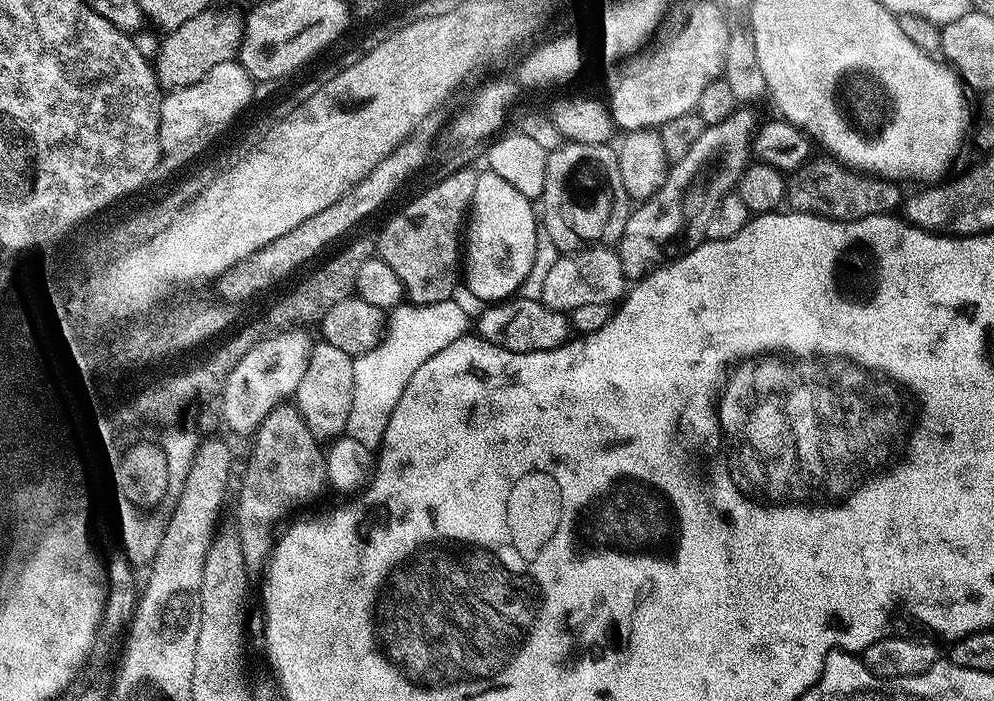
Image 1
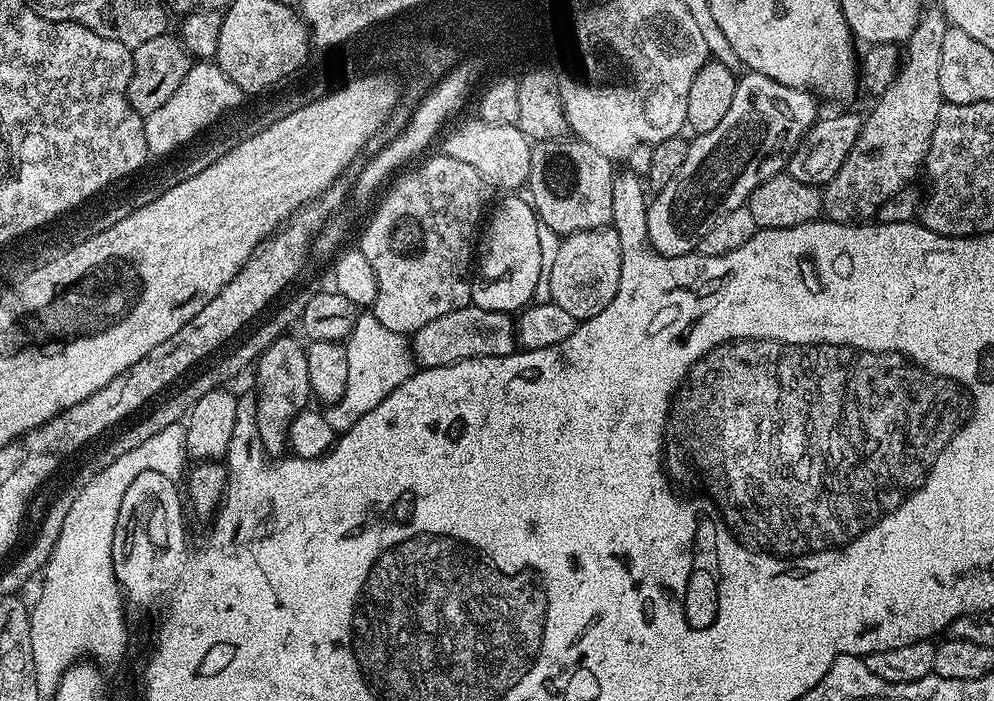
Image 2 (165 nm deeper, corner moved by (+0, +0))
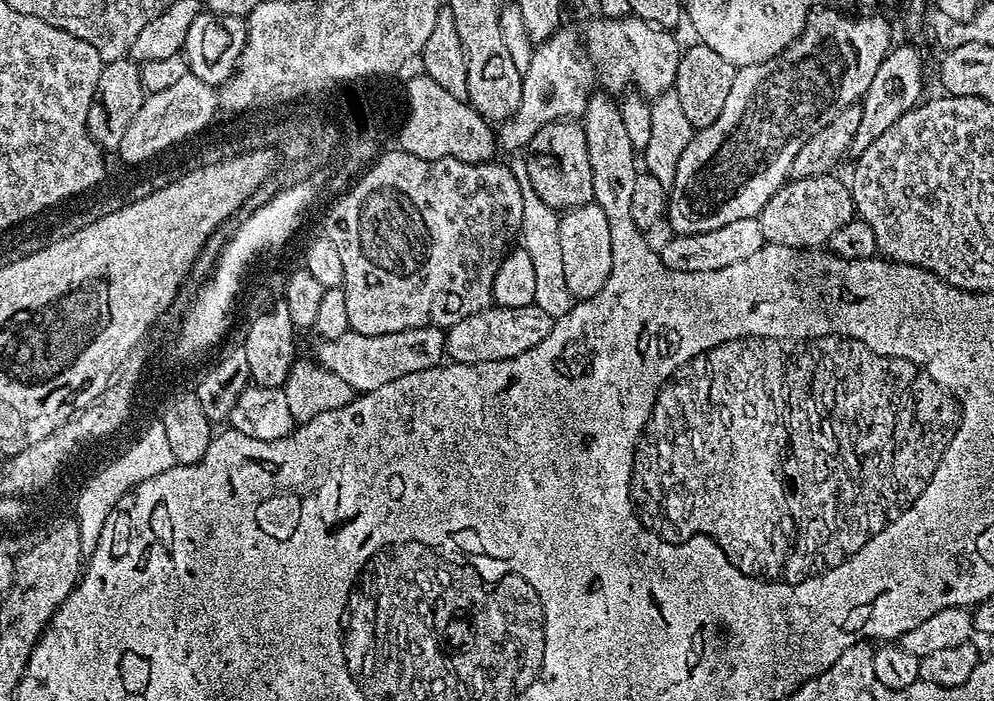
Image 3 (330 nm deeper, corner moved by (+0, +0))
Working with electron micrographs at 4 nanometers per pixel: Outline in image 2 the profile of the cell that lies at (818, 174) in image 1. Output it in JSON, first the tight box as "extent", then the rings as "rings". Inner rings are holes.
{"extent":[823,6,950,224],"rings":[[[934,6],[925,11],[916,24],[916,29],[908,35],[902,48],[900,70],[885,92],[879,93],[872,113],[863,117],[860,133],[846,154],[846,162],[834,174],[829,184],[823,185],[823,215],[839,224],[858,224],[868,222],[876,215],[876,211],[891,195],[911,185],[915,176],[921,171],[926,154],[930,150],[930,142],[934,134],[934,122],[938,122],[938,110],[942,103],[938,86],[938,69],[942,62],[942,38],[946,38],[950,25],[939,7]]]}

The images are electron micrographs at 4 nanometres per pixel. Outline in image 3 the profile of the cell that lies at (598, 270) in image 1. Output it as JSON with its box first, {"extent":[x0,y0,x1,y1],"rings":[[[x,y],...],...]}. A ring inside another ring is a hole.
{"extent":[559,203,612,300],"rings":[[[596,203],[583,204],[567,209],[559,217],[559,249],[562,250],[562,267],[569,294],[576,300],[588,300],[606,286],[612,269],[612,247],[610,246],[610,222]]]}

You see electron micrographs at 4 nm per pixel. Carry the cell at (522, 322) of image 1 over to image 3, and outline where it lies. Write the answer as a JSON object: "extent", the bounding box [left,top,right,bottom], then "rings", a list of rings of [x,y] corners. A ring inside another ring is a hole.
{"extent":[314,328,446,394],"rings":[[[411,328],[398,330],[394,334],[367,336],[349,330],[333,340],[320,340],[317,345],[314,356],[318,363],[326,370],[338,374],[338,378],[349,384],[353,393],[359,394],[378,390],[378,386],[386,386],[386,382],[394,382],[394,378],[403,378],[406,374],[418,374],[418,370],[437,367],[446,356],[446,332],[442,328]]]}

